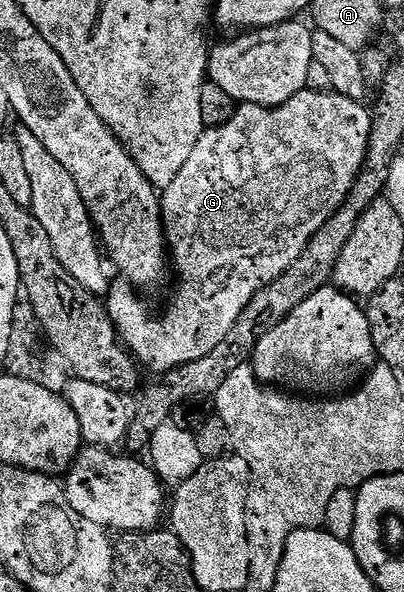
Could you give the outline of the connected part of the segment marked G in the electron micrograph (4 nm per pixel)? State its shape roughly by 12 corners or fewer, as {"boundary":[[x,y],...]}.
{"boundary":[[306,89],[205,128],[159,195],[169,312],[128,281],[156,373],[227,337],[341,208],[375,119]]}

